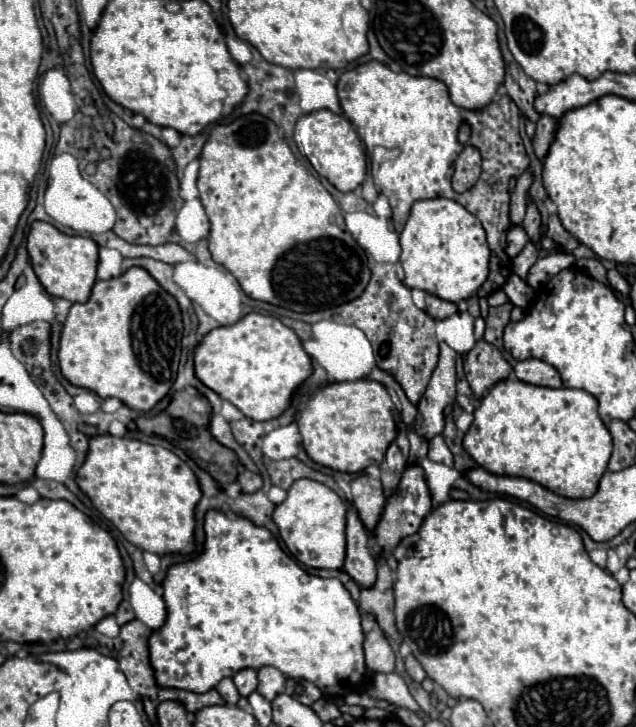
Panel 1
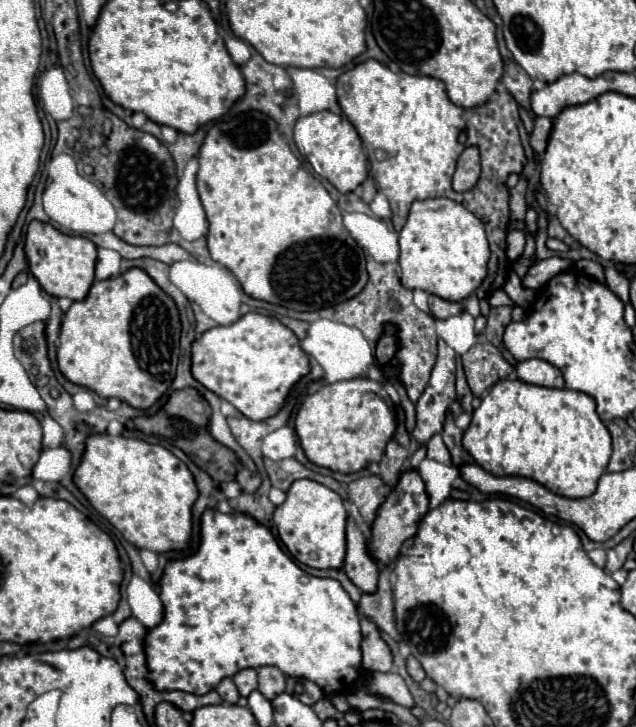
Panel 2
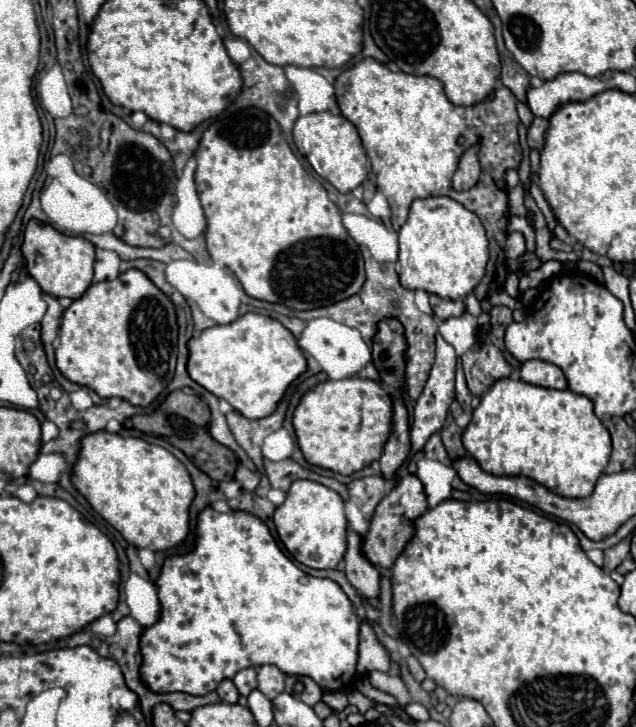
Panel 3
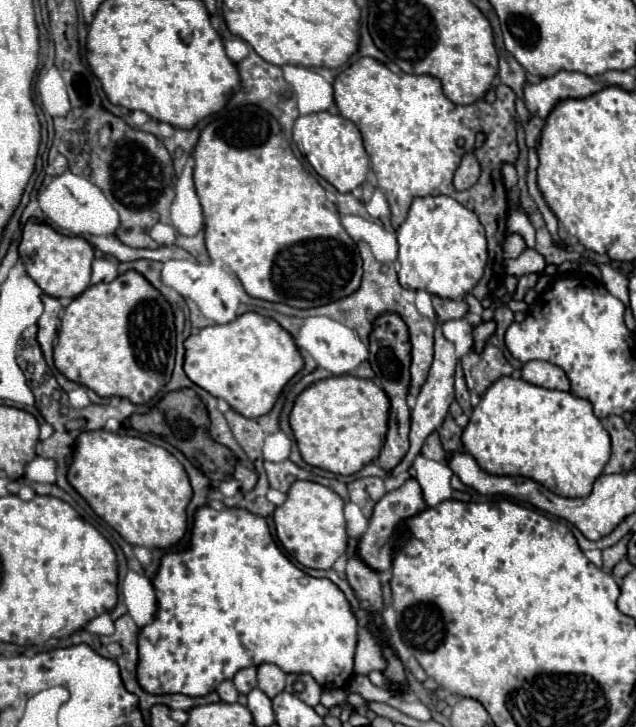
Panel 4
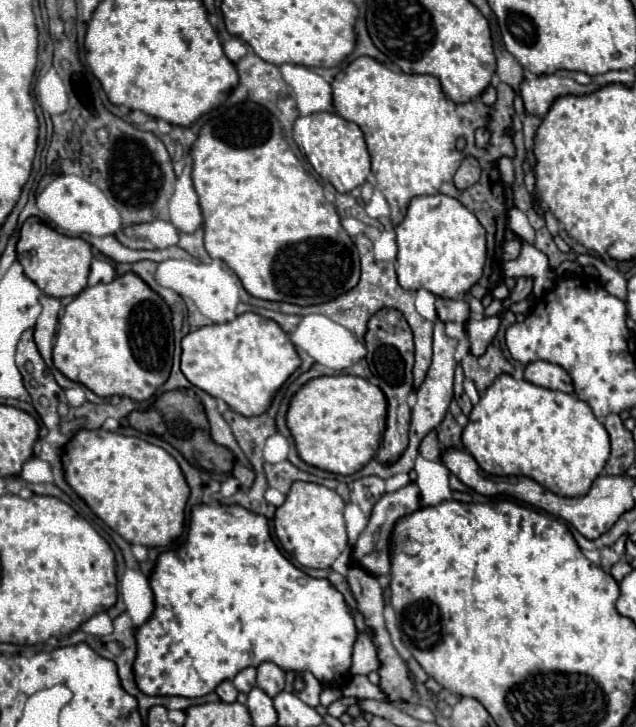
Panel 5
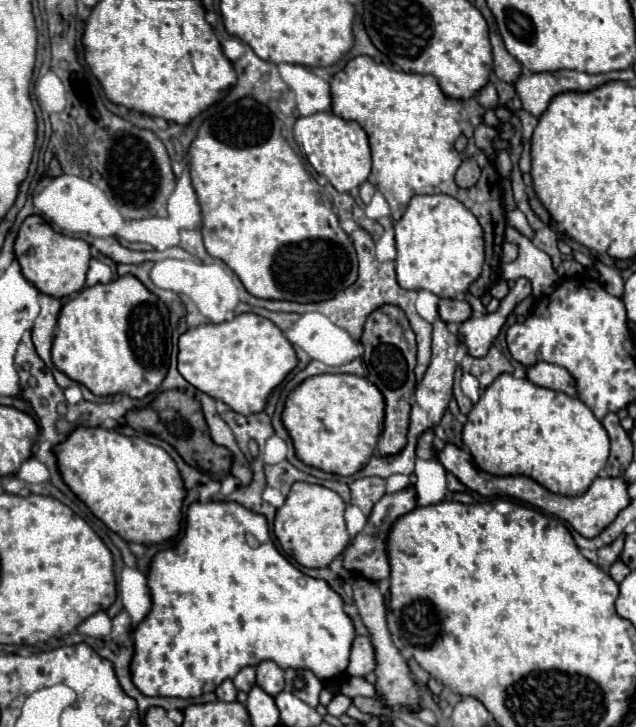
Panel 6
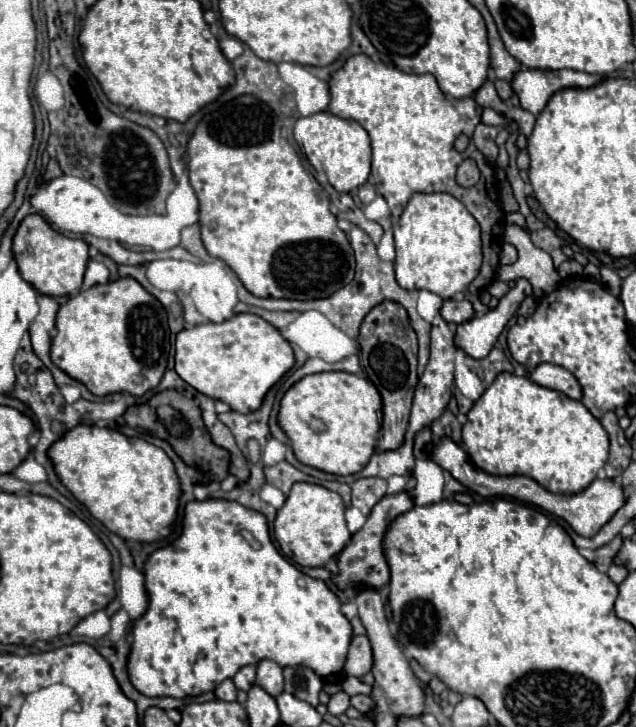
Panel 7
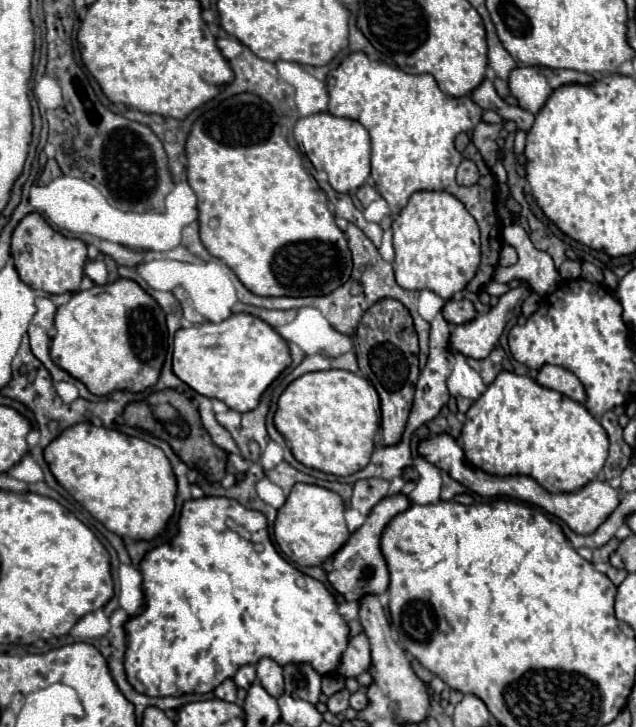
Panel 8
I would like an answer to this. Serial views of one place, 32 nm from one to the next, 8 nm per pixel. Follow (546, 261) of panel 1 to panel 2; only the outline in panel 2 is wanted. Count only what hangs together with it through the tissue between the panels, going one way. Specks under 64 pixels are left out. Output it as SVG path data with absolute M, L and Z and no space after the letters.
M550 256L550 258L544 258L544 260L536 260L532 264L532 268L528 270L528 274L524 276L522 284L526 288L540 288L552 276L560 274L562 270L566 270L570 266L572 266L572 260L570 258L562 258L562 256Z

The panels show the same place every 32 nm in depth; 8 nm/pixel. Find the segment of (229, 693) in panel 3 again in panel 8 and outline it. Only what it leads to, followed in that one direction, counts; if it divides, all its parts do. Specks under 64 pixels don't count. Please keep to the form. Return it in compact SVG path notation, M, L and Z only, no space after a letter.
M224 680L216 690L214 690L216 698L226 700L226 702L236 702L236 684L232 680Z

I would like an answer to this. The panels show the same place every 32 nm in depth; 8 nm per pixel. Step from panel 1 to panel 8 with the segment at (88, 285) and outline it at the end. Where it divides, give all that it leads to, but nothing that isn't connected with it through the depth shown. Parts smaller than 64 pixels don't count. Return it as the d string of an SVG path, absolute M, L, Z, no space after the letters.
M32 212L20 220L12 234L12 258L20 278L32 286L40 288L48 294L64 294L76 292L82 282L84 264L86 264L86 244L78 238L66 238L60 232L52 230L50 224L38 214Z

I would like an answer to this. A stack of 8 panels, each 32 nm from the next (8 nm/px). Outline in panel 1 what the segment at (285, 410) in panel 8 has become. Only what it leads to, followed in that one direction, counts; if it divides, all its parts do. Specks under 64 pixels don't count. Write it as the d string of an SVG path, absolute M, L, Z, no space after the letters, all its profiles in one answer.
M368 378L324 386L308 400L306 410L298 418L302 444L308 456L322 466L348 474L362 472L372 464L380 466L400 426L402 418L388 390L380 382Z

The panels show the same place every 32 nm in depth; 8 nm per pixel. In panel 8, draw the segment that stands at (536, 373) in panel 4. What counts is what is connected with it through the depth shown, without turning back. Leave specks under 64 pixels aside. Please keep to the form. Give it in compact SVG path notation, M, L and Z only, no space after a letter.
M544 364L536 378L534 378L540 386L556 390L576 402L584 402L584 386L580 384L580 380L576 380L576 376L572 372L568 372L566 368L560 366L552 366L552 364Z

